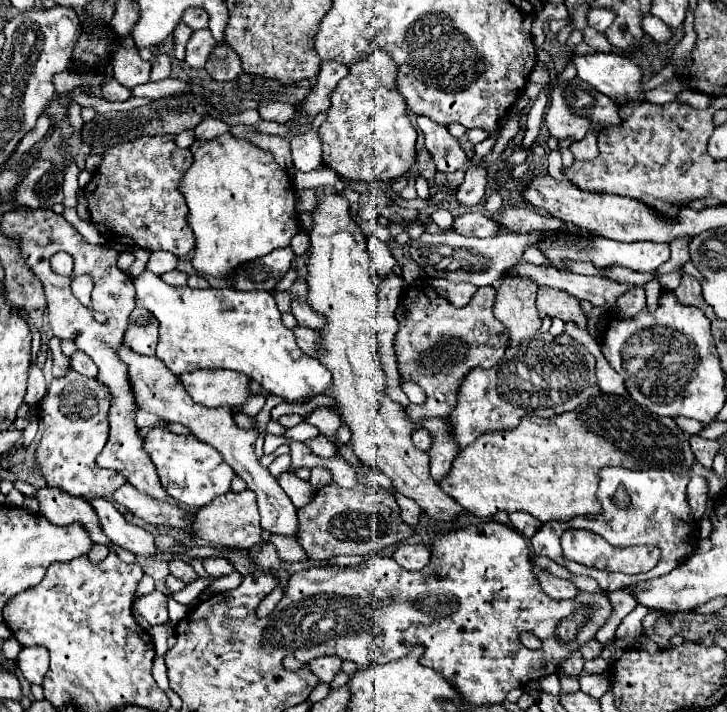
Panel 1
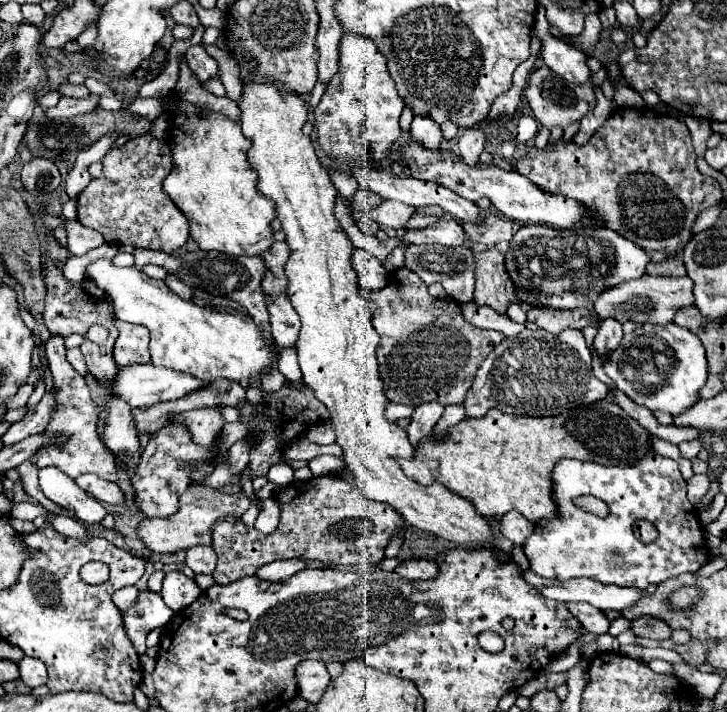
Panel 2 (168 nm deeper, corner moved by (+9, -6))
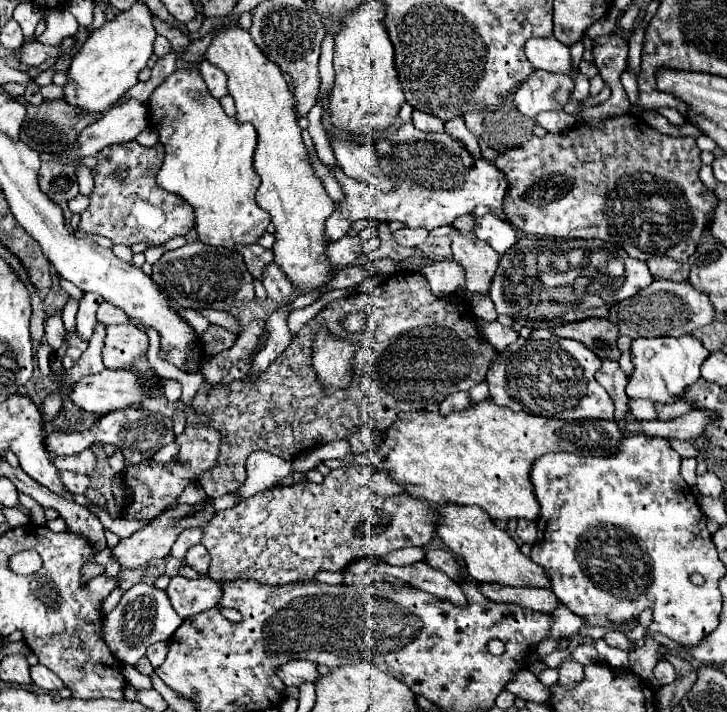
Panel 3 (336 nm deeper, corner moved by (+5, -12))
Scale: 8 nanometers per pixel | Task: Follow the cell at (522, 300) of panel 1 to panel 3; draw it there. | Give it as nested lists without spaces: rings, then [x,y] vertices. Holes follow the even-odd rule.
[[[453,230],[449,234],[451,238],[451,250],[453,258],[465,268],[467,272],[467,284],[465,288],[469,292],[487,294],[489,292],[489,280],[493,280],[493,272],[497,270],[497,252],[489,248],[483,240],[469,240],[459,230]]]

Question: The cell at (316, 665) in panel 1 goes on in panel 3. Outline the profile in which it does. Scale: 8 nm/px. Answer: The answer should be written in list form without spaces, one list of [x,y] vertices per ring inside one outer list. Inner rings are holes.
[[[291,660],[283,666],[279,666],[275,672],[283,680],[285,686],[299,686],[305,680],[309,680],[309,682],[319,680],[317,666],[313,662],[305,662],[305,660]]]

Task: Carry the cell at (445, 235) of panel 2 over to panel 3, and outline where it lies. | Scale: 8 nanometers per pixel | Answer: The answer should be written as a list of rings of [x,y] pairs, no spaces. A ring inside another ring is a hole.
[[[399,228],[393,232],[393,240],[399,244],[399,246],[409,246],[409,248],[415,248],[417,244],[421,244],[425,240],[425,228],[417,228],[417,230],[411,230],[411,228]]]

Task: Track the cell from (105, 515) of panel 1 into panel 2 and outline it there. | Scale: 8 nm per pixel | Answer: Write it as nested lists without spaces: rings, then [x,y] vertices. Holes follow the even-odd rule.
[[[41,468],[39,470],[39,486],[43,494],[65,510],[73,512],[83,524],[99,526],[107,516],[107,510],[93,496],[85,494],[67,474],[57,468]]]

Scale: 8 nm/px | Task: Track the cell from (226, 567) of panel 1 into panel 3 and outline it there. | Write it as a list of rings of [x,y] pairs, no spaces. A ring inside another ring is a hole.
[[[195,544],[187,550],[187,556],[185,556],[185,562],[197,570],[199,574],[205,574],[207,568],[209,568],[209,552],[203,544]]]

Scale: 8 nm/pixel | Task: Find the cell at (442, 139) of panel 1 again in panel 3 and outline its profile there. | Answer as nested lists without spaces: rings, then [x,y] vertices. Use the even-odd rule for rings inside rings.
[[[415,108],[413,110],[413,124],[415,124],[415,128],[419,128],[423,132],[441,132],[445,122],[433,114],[427,114],[427,112],[421,112]]]

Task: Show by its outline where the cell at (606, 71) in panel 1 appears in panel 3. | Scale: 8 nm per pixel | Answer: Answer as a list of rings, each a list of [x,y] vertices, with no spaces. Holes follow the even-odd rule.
[[[553,36],[529,38],[525,42],[525,56],[533,64],[533,68],[557,72],[557,74],[571,74],[569,46],[561,44]]]

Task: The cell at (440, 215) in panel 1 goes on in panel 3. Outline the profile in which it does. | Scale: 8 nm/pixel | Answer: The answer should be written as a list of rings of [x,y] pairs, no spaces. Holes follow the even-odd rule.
[[[403,122],[399,128],[381,136],[375,144],[379,168],[393,182],[395,190],[381,192],[367,182],[345,176],[339,166],[331,168],[337,178],[343,198],[335,206],[335,212],[325,220],[325,238],[335,242],[343,238],[351,222],[367,218],[381,222],[401,222],[407,228],[433,230],[439,226],[451,226],[457,216],[471,214],[475,206],[483,204],[495,212],[501,210],[501,200],[505,198],[505,188],[509,186],[503,172],[495,168],[485,158],[475,158],[459,140],[447,132],[429,134],[413,126],[413,122]]]

